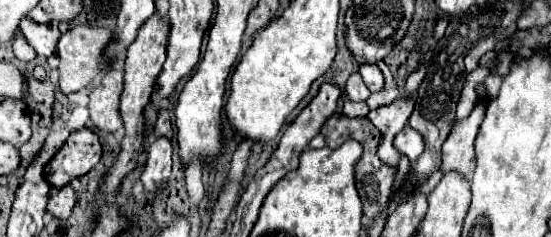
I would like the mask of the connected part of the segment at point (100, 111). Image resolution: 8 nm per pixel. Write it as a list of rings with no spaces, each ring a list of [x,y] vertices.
[[[109,69],[95,91],[89,95],[89,113],[91,123],[99,131],[115,133],[123,129],[123,121],[119,115],[119,95],[123,91],[123,71],[121,69]]]

